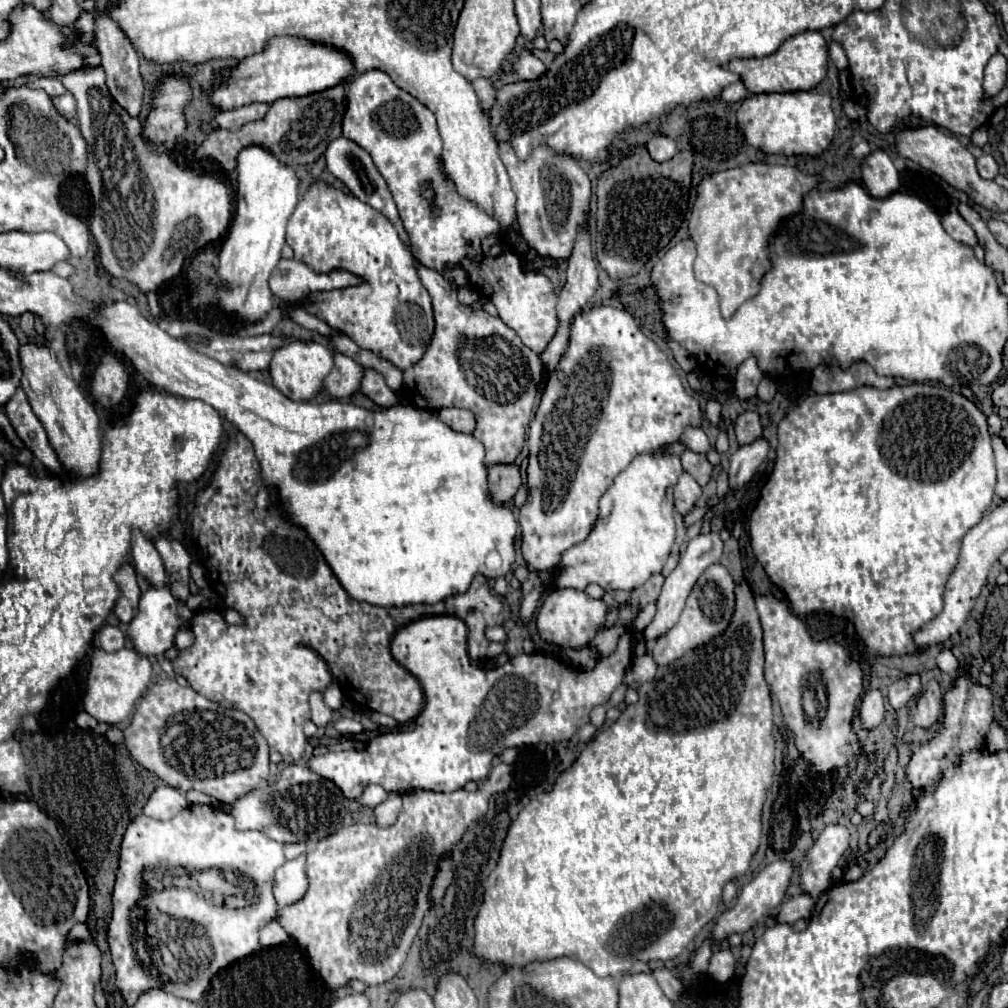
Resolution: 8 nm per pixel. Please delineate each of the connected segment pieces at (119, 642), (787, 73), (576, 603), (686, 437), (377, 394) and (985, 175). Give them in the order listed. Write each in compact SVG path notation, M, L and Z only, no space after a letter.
M104 625L96 635L96 647L104 649L104 651L124 649L126 647L126 635L122 633L122 629L118 629L114 625Z
M804 31L786 39L772 55L760 59L734 59L726 67L728 71L740 75L744 87L758 93L788 93L788 91L810 91L826 77L828 49L826 41L818 31Z
M556 589L542 601L542 605L538 609L538 615L536 615L538 635L544 641L556 643L560 647L580 649L580 647L592 643L594 635L598 633L598 627L602 627L602 623L604 623L606 611L608 611L608 605L602 599L590 599L584 591Z
M687 427L682 435L682 443L686 445L686 449L694 451L694 453L708 453L710 451L710 439L702 428Z
M364 369L360 391L366 397L370 397L376 405L380 405L380 407L392 407L392 405L396 405L394 391L386 385L384 377L376 369Z
M982 155L976 159L976 167L982 179L994 179L998 175L998 163L992 155Z

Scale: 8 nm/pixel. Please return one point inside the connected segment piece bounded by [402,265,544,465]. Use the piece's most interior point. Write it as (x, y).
(464, 366)

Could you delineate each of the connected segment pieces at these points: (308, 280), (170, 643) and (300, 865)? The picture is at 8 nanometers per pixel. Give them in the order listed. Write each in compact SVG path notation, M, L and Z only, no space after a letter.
M282 259L276 265L276 271L272 273L270 279L274 297L284 301L300 301L306 293L312 291L342 289L356 283L360 283L360 279L346 271L332 271L330 275L318 275L310 267L294 259Z
M166 583L164 587L148 585L148 589L142 591L142 595L140 595L138 615L128 623L128 639L130 639L132 649L142 657L164 655L166 651L170 651L174 647L176 633L182 629L182 625L186 625L190 621L190 617L192 617L192 611L186 607L184 601L180 601L172 595L170 583Z
M300 855L300 859L286 861L276 871L274 897L280 907L296 903L308 889L308 879L304 875L304 861L306 861L306 855Z

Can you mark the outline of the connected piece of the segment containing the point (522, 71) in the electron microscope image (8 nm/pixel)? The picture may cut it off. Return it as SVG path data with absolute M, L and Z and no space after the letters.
M524 51L514 67L516 67L516 73L520 75L520 79L526 79L526 81L534 81L534 79L540 79L542 75L546 75L546 65L540 59L536 59L530 51Z

